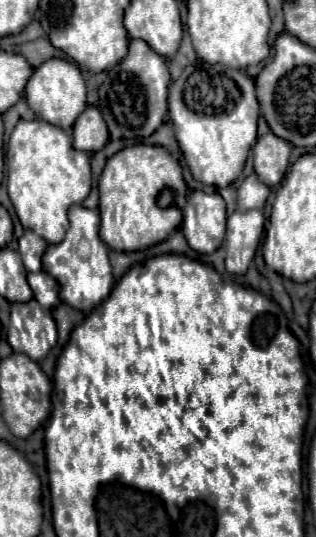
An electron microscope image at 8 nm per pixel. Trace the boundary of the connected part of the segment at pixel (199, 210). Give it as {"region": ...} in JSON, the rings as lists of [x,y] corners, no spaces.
{"region":[[[203,190],[191,192],[183,208],[181,230],[195,252],[215,252],[225,238],[225,200]]]}

